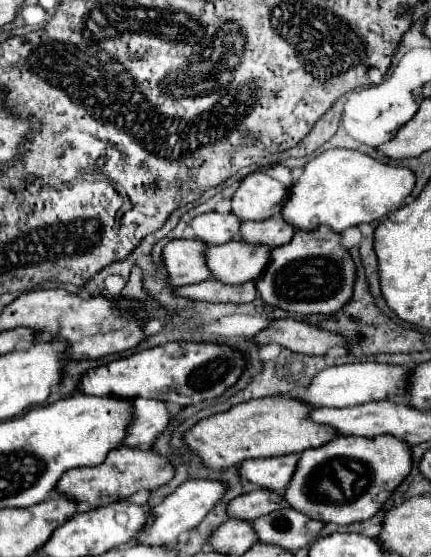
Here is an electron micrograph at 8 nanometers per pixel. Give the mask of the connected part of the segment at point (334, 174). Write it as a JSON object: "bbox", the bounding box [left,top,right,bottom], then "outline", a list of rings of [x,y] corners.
{"bbox":[281,150,415,232],"outline":[[[327,150],[317,158],[313,158],[311,162],[307,162],[303,174],[289,192],[281,216],[299,230],[313,230],[321,224],[327,224],[335,232],[343,232],[349,226],[375,222],[385,214],[397,210],[403,204],[403,200],[411,194],[413,186],[415,186],[415,174],[405,166],[389,166],[357,150]]]}

